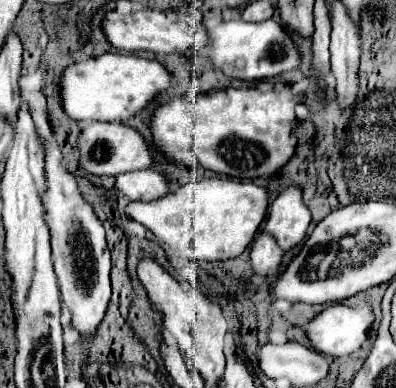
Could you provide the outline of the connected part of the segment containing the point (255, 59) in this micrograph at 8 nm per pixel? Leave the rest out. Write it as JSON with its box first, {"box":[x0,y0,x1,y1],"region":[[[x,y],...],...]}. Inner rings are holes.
{"box":[203,18,299,80],"region":[[[269,18],[259,24],[229,20],[225,24],[207,30],[207,34],[209,40],[207,46],[203,48],[203,54],[211,60],[211,66],[215,70],[221,70],[231,78],[263,80],[299,66],[297,48],[277,18]]]}

